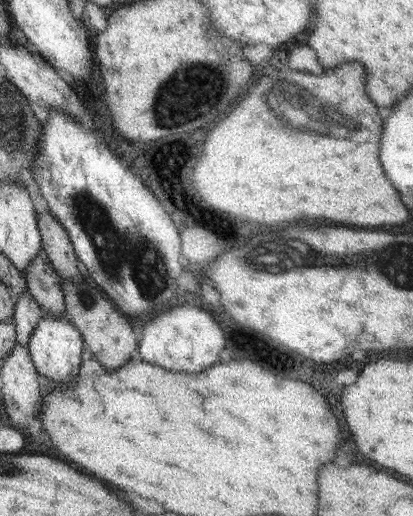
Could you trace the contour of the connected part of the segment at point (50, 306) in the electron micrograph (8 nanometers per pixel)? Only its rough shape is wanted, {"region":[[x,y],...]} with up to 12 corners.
{"region":[[44,251],[24,278],[43,315],[65,315],[60,275]]}

